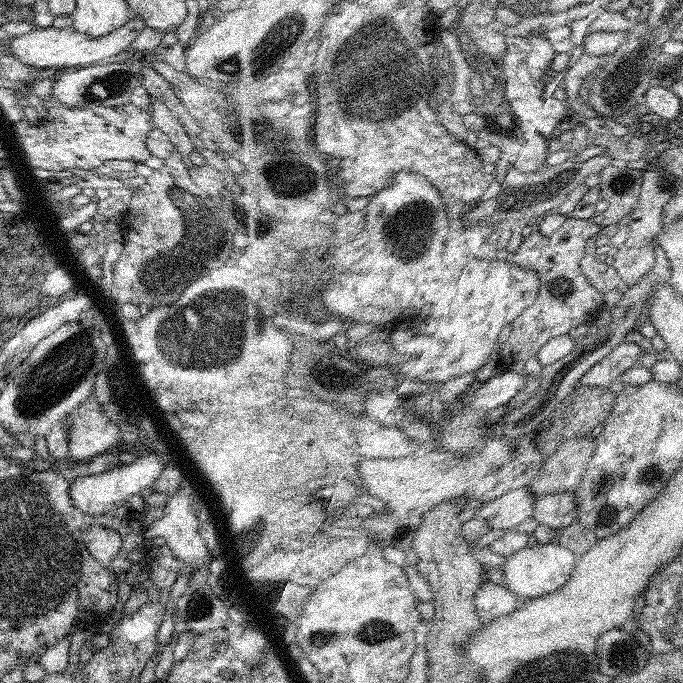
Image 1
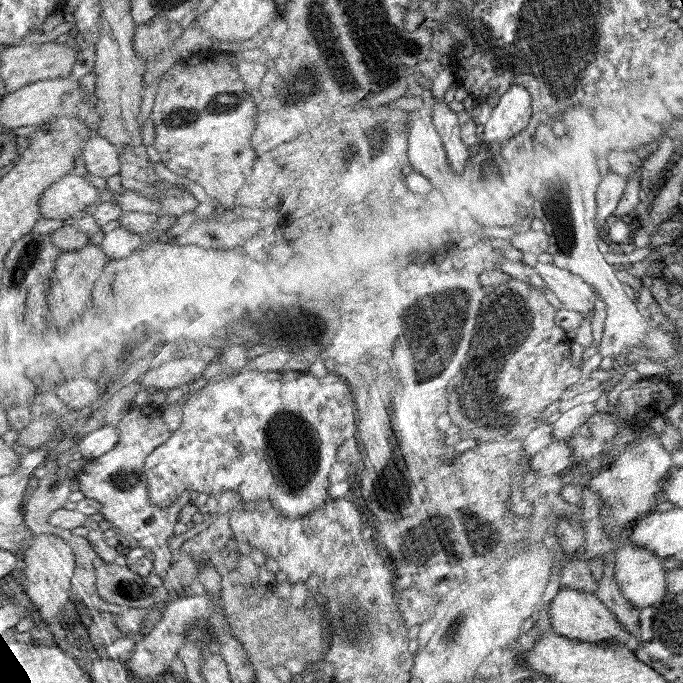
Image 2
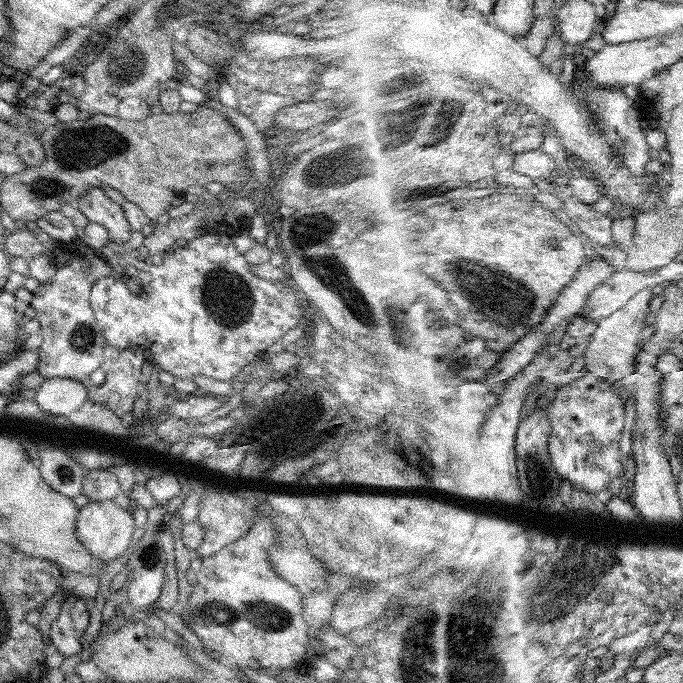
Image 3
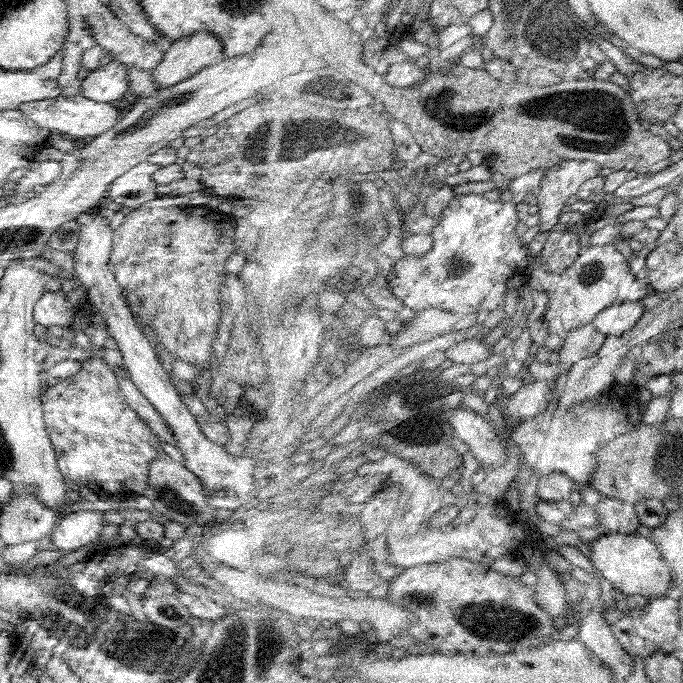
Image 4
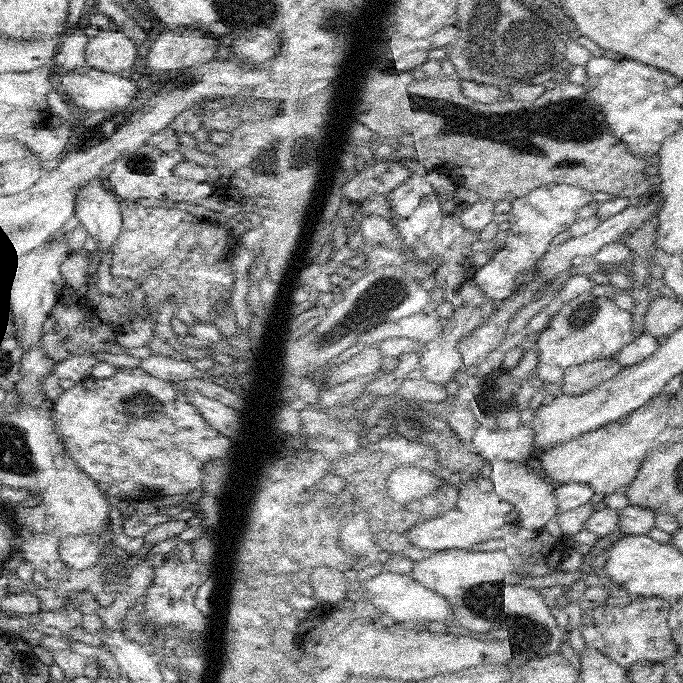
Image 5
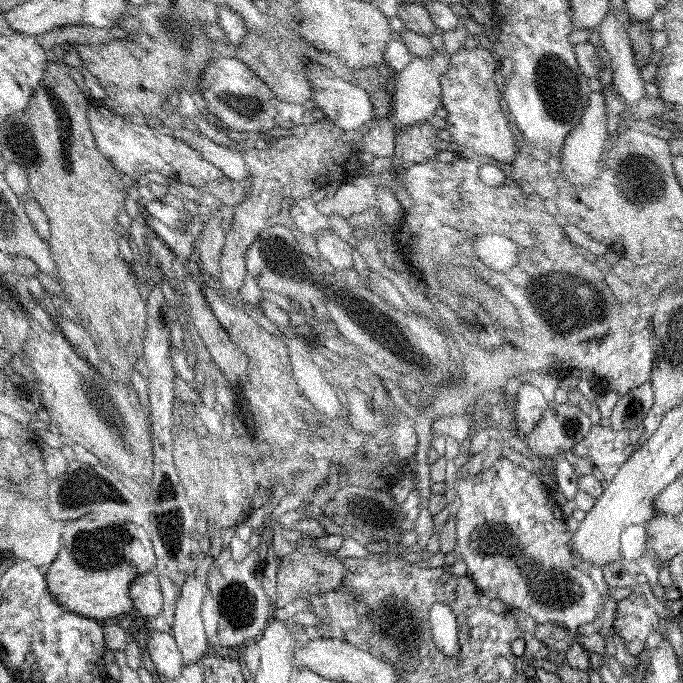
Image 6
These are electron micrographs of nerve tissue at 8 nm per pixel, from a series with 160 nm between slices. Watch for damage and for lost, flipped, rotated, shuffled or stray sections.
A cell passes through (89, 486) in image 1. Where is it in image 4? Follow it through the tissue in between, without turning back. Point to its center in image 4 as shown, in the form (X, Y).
(79, 529)

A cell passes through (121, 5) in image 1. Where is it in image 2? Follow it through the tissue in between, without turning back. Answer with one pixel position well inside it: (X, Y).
(644, 577)

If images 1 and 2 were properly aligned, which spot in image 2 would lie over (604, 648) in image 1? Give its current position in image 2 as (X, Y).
(17, 155)

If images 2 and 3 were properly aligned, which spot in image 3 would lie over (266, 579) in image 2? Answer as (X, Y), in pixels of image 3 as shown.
(174, 195)

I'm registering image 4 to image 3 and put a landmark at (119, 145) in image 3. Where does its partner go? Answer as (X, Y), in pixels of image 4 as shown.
(547, 109)

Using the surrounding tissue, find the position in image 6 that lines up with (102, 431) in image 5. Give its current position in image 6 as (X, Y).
(509, 558)

